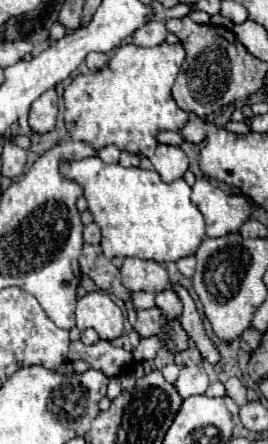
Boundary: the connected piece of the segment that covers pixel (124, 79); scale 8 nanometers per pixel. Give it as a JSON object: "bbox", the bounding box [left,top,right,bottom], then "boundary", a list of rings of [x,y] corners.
{"bbox":[63,43,187,157],"boundary":[[[129,43],[129,45],[117,47],[115,55],[103,69],[95,73],[87,73],[87,75],[77,75],[63,93],[65,127],[69,135],[73,137],[73,141],[87,141],[95,149],[101,149],[113,143],[121,151],[127,151],[131,155],[151,157],[157,147],[155,135],[159,131],[165,131],[171,127],[181,129],[187,123],[187,113],[183,113],[171,97],[171,87],[175,83],[175,77],[179,73],[183,59],[185,59],[185,49],[181,43],[175,43],[175,45],[161,43],[157,47],[137,47]]]}

